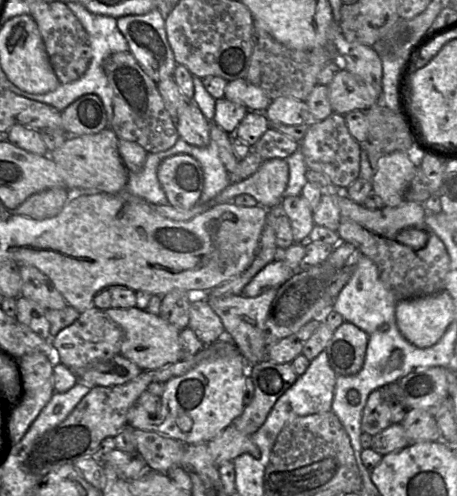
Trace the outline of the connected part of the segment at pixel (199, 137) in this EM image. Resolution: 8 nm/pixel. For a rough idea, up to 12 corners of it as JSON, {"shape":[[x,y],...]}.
{"shape":[[193,101],[175,120],[179,137],[209,145],[210,123]]}

